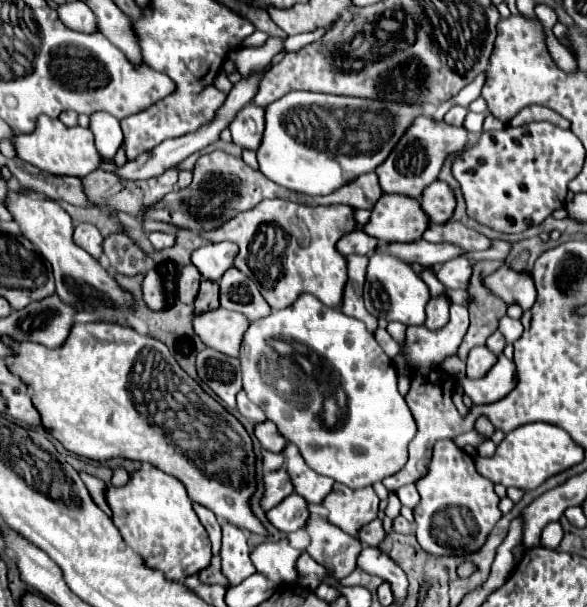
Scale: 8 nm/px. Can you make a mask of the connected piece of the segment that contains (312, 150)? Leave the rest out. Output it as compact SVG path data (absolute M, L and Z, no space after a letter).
M291 91L265 107L265 131L261 147L257 149L257 163L269 179L291 191L307 195L329 195L337 187L343 187L365 171L373 171L377 165L381 165L395 147L397 139L405 133L405 127L409 127L409 123L413 123L413 119L421 113L423 107L407 107L389 101Z

